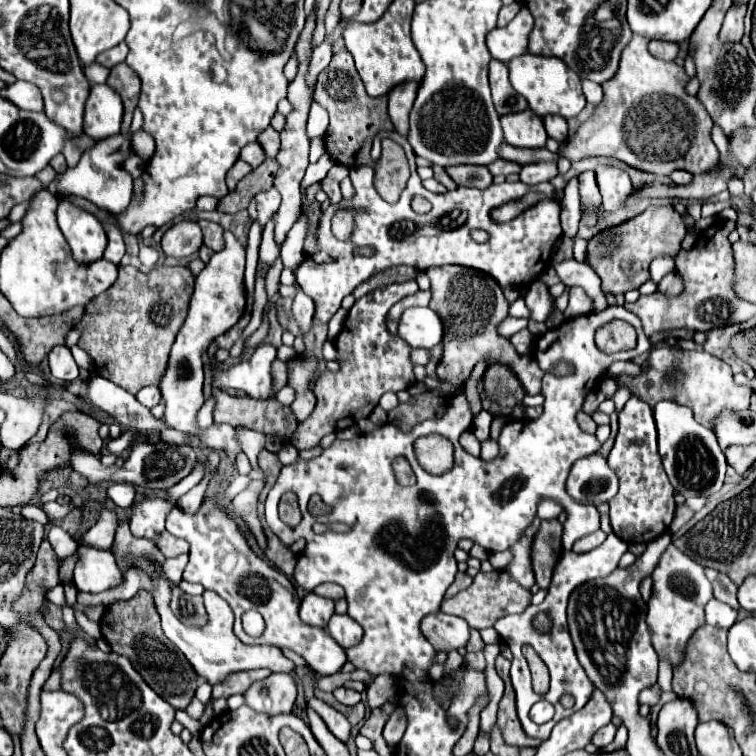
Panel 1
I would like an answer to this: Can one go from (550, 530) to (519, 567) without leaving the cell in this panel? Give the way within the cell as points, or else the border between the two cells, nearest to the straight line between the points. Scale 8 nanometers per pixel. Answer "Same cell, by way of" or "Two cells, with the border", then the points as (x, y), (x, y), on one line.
Two cells, with the border (536, 583), (532, 566), (531, 551), (535, 535), (538, 533), (538, 530), (540, 529), (540, 522)

